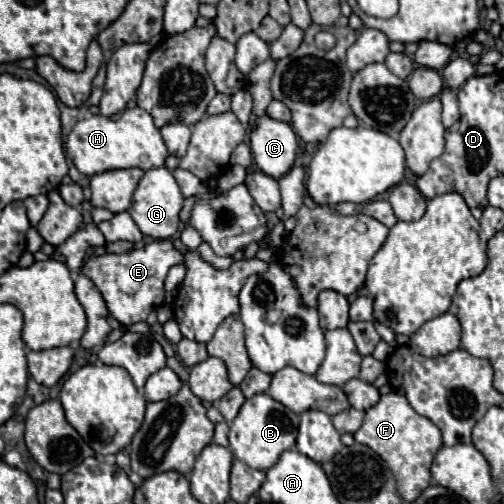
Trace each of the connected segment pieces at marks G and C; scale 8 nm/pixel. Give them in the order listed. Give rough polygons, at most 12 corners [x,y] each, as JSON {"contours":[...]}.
{"contours":[[[164,166],[138,182],[128,212],[144,236],[178,232],[184,196]],[[256,118],[250,132],[254,164],[272,178],[296,160],[290,124]]]}

